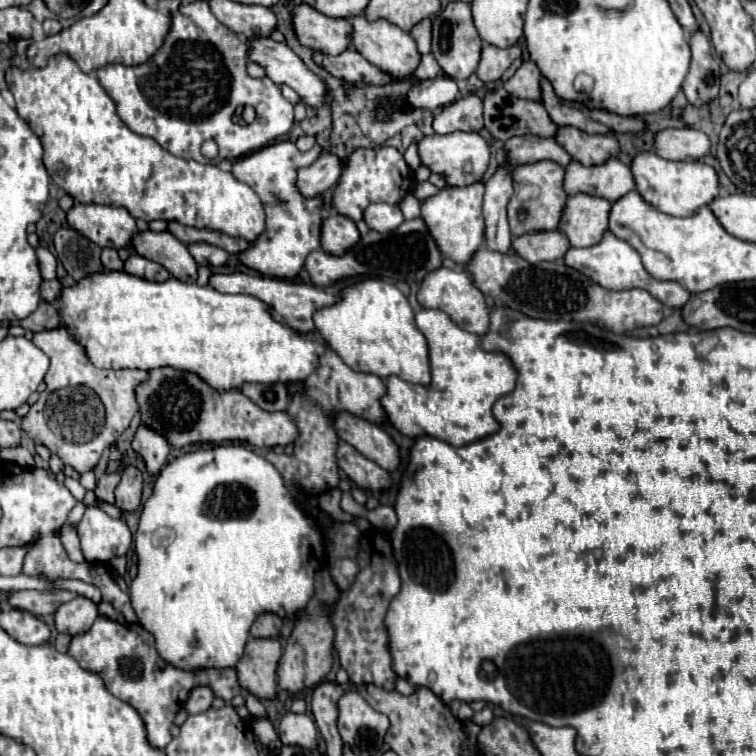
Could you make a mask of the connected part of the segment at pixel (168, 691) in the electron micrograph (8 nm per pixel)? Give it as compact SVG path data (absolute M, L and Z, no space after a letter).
M97 617L93 627L87 633L75 635L71 639L69 651L71 657L79 661L79 665L87 671L95 671L103 677L107 689L121 701L129 703L139 711L145 721L149 741L155 747L165 747L171 741L169 727L173 725L175 713L183 707L189 691L197 685L209 685L216 697L223 697L225 703L241 693L237 683L235 669L179 669L171 663L163 661L157 653L155 639L149 631L145 631L139 623L127 625L119 621L111 621L107 617Z

